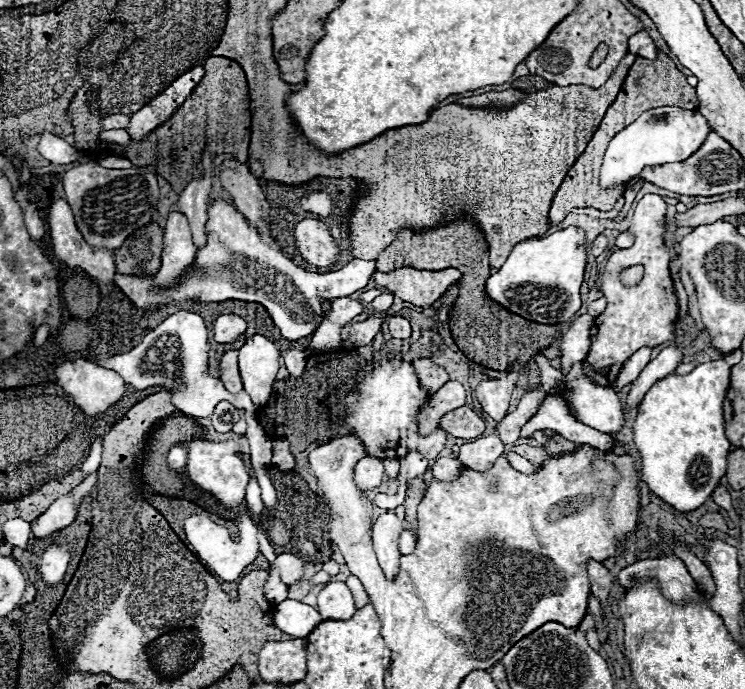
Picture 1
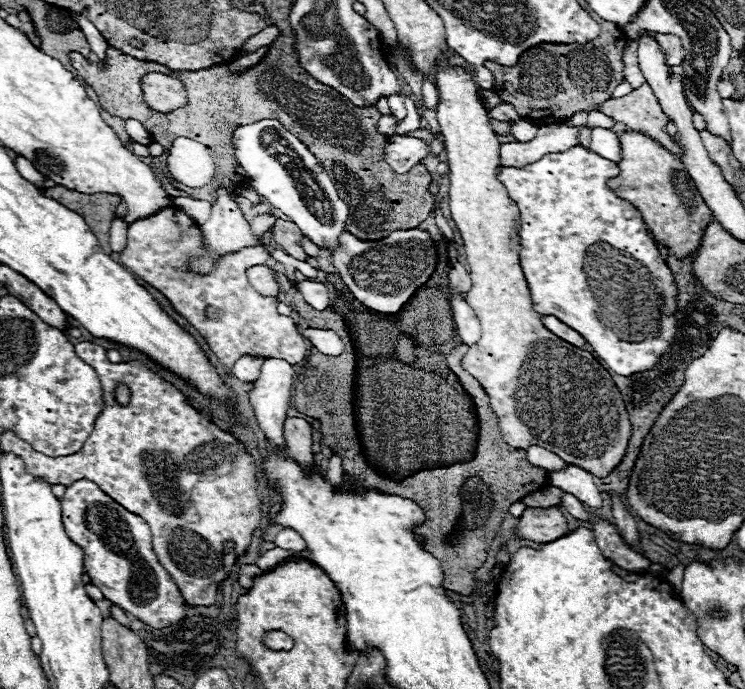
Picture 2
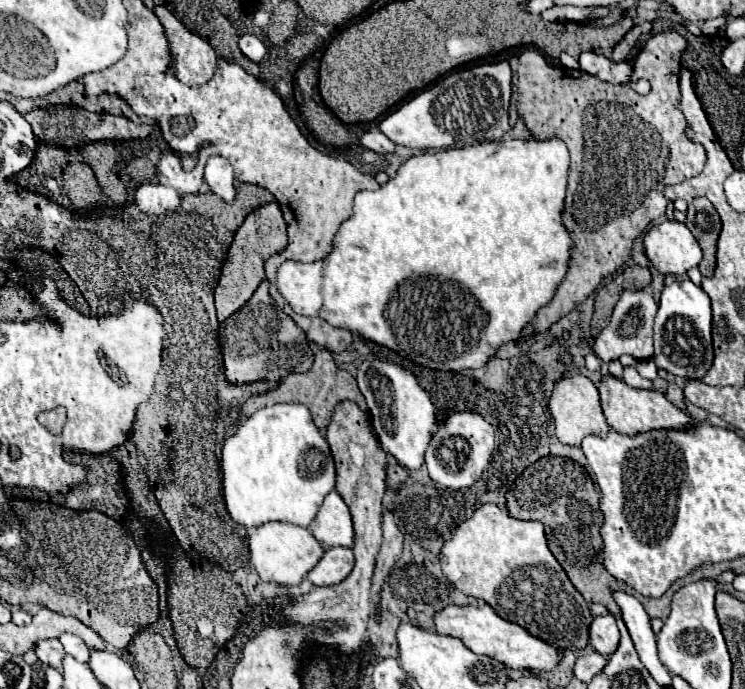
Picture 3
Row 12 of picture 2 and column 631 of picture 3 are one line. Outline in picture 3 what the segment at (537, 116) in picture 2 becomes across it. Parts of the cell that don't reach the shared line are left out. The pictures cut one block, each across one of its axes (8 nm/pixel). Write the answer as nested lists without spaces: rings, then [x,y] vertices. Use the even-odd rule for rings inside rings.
[[[560,456],[540,458],[514,482],[514,486],[506,494],[506,500],[510,516],[518,520],[538,520],[544,524],[552,554],[566,570],[572,584],[582,592],[586,602],[600,602],[614,616],[618,616],[620,606],[614,602],[612,592],[622,590],[626,594],[632,594],[634,590],[616,582],[614,578],[610,578],[608,586],[608,572],[602,564],[600,528],[604,524],[604,516],[598,508],[600,492],[596,490],[586,468]]]

